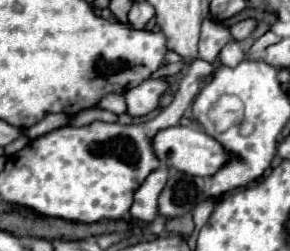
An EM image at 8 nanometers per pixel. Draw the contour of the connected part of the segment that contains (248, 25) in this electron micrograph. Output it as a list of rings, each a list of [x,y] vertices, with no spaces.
[[[245,19],[245,21],[239,21],[231,27],[231,35],[235,37],[235,41],[243,41],[243,39],[251,37],[255,27],[257,27],[257,19]]]

